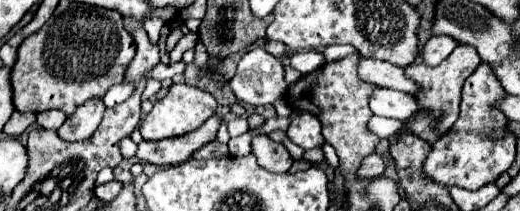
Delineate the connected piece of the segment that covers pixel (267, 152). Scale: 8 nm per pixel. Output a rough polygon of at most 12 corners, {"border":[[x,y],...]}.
{"border":[[267,134],[253,136],[251,152],[259,166],[287,172],[293,158]]}

